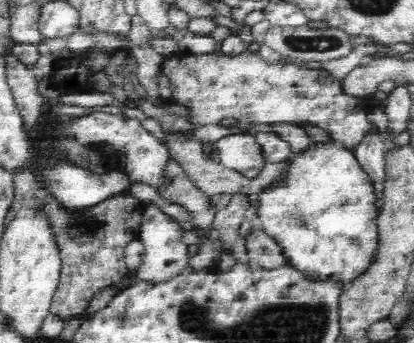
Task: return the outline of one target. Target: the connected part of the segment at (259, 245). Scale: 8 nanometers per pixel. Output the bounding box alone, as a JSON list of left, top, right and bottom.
[246,228,288,269]

